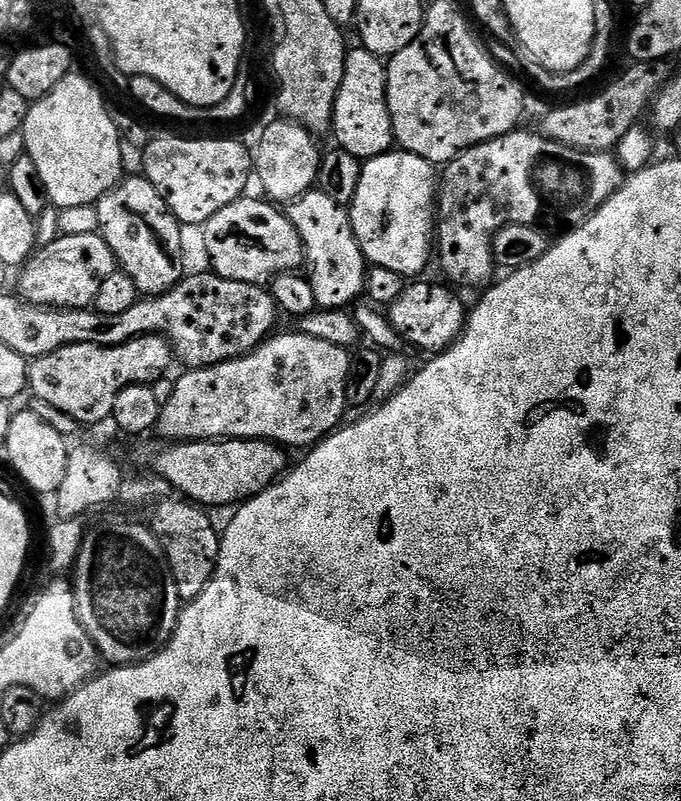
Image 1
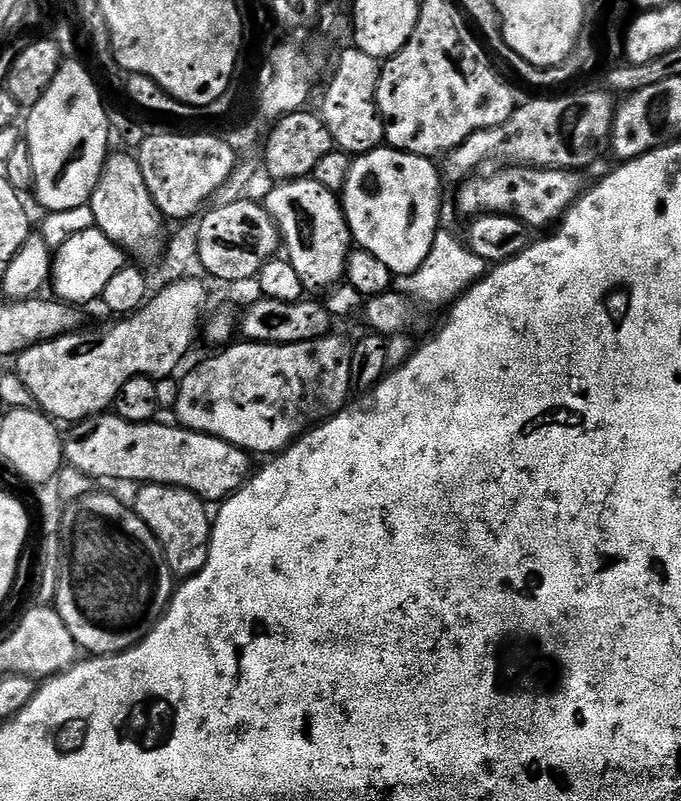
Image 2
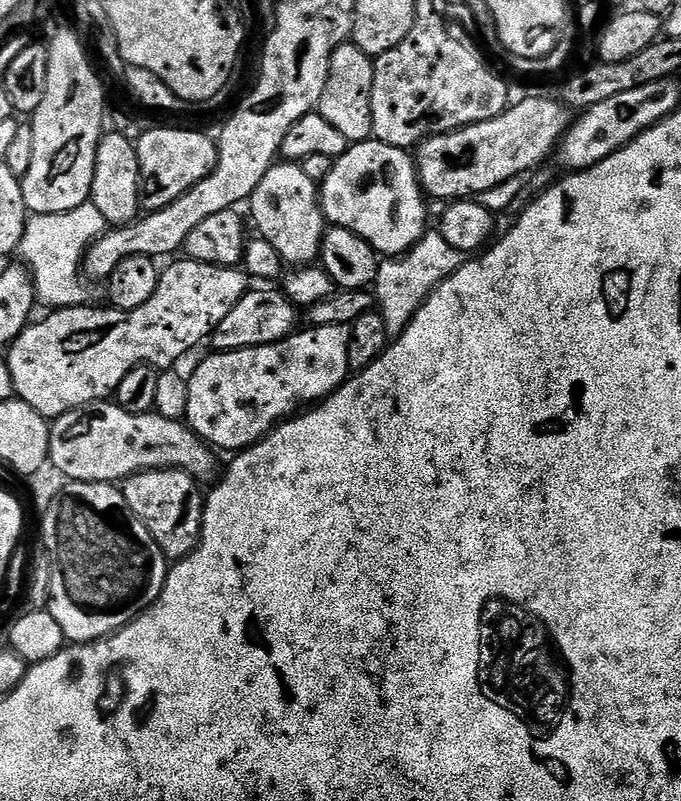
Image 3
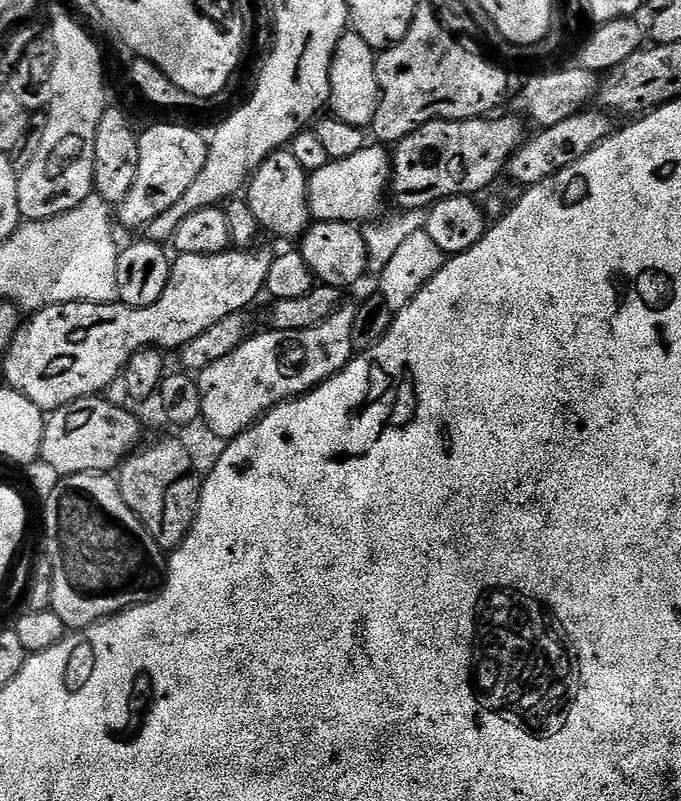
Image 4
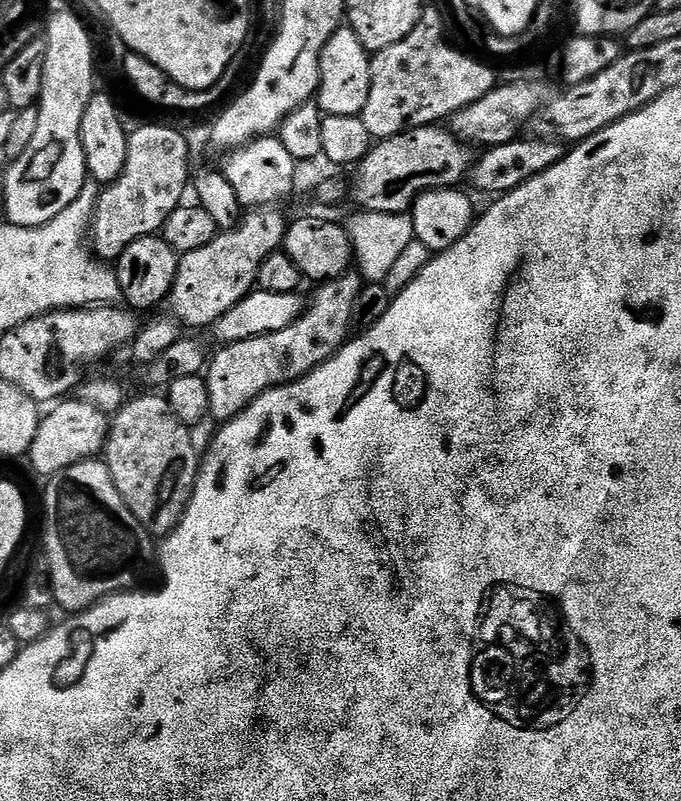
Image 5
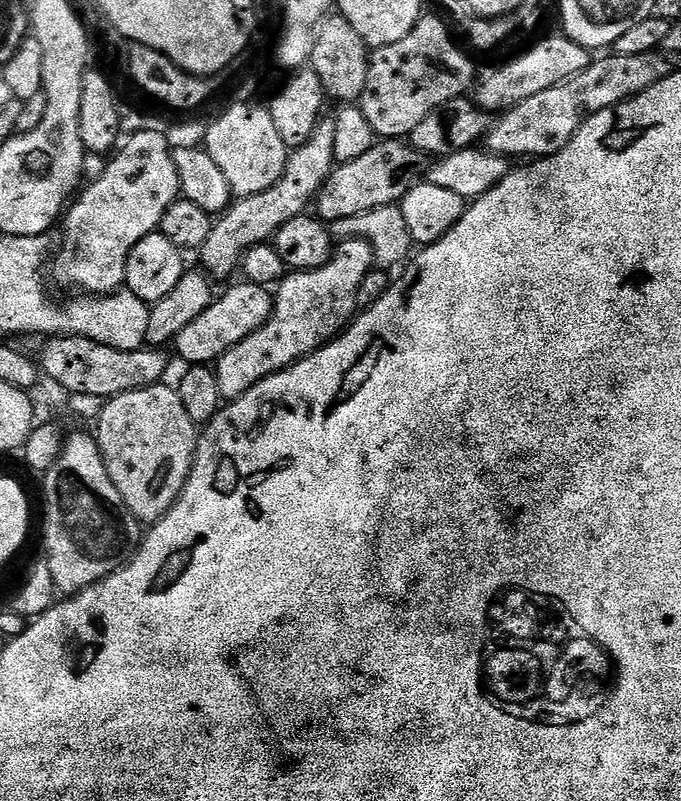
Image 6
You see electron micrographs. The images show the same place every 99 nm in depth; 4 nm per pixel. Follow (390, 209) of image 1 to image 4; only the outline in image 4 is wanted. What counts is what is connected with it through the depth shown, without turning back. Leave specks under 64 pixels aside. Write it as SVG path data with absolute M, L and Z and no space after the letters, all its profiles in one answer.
M365 146L358 150L358 154L331 161L309 175L308 208L315 221L362 224L380 214L378 212L391 181L392 162L389 153L383 147L375 147Z

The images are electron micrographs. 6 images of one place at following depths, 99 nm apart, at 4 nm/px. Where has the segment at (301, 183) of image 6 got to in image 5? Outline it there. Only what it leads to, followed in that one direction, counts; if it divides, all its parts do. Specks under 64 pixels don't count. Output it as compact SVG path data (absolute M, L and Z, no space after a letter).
M280 210L249 211L235 228L221 231L202 250L190 250L179 257L166 308L185 329L207 329L230 306L242 302L242 298L254 291L259 268L268 256L281 251L284 235L288 233L289 217L276 211Z

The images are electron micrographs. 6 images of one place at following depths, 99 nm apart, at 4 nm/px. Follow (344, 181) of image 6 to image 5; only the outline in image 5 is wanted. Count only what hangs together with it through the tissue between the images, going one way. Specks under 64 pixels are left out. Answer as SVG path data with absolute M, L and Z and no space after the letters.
M444 126L409 128L389 140L373 143L355 169L356 181L350 184L350 198L365 212L407 213L424 192L443 188L459 189L469 179L474 152L463 140L457 140Z

